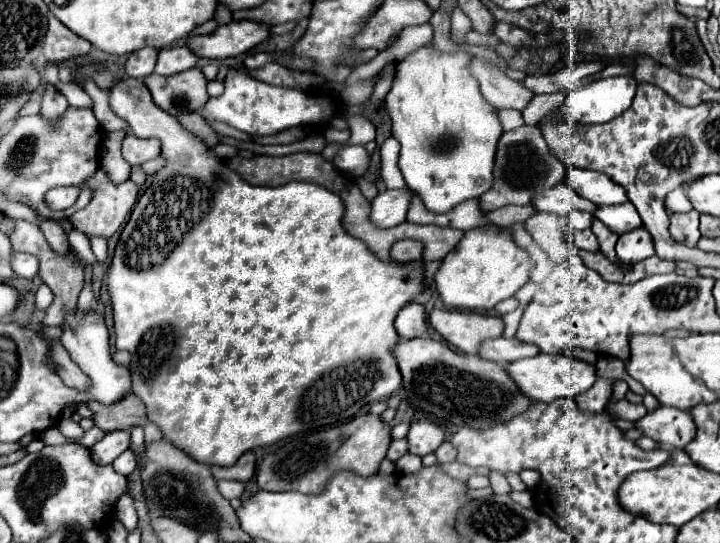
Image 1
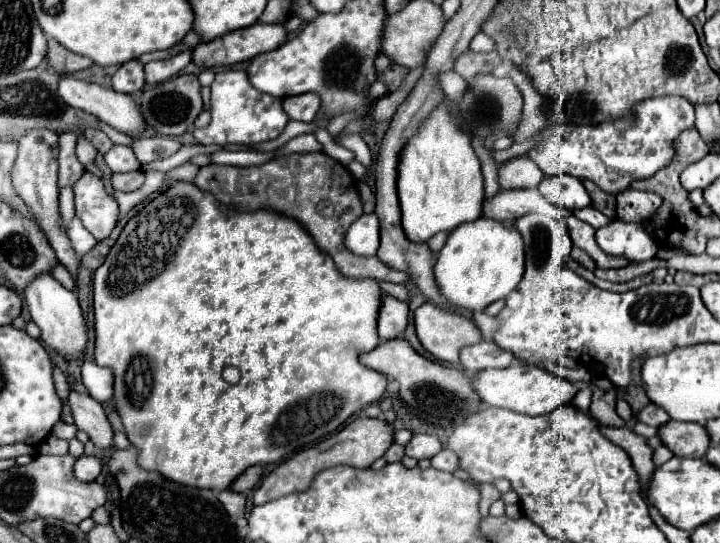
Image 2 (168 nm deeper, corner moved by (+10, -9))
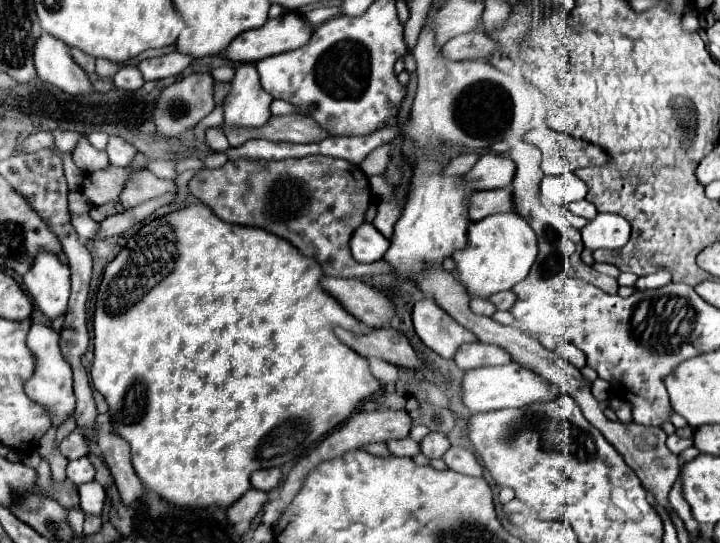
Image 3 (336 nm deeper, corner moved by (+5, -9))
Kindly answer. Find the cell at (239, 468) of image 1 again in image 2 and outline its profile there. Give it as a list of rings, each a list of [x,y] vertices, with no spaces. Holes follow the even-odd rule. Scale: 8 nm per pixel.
[[[250,466],[250,468],[246,468],[246,470],[232,482],[230,490],[234,490],[234,492],[248,492],[248,490],[252,490],[252,488],[258,484],[260,476],[262,476],[262,466]]]

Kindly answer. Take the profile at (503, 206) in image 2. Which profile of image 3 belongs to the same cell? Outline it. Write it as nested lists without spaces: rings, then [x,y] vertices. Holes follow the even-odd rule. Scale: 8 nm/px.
[[[483,190],[483,192],[473,192],[467,196],[467,212],[469,212],[469,220],[481,220],[489,214],[497,214],[497,212],[509,212],[513,210],[513,196],[511,190]]]

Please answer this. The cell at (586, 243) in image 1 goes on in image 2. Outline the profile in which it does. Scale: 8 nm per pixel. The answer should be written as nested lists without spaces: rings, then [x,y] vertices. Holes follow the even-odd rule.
[[[574,248],[570,256],[572,256],[576,262],[580,262],[582,266],[586,266],[588,270],[592,270],[592,272],[598,268],[598,266],[596,266],[596,262],[594,262],[594,260],[584,252],[584,250],[580,250],[580,248]]]

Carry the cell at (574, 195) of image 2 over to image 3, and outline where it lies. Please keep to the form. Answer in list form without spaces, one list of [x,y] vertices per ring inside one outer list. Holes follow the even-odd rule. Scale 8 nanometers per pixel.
[[[573,174],[545,176],[541,182],[541,196],[543,196],[543,200],[551,200],[551,202],[563,206],[569,200],[585,198],[585,184],[581,180],[577,180],[577,176],[573,176]]]

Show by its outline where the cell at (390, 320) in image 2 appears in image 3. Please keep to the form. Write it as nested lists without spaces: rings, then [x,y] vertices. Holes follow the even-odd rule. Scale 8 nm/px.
[[[323,276],[321,288],[337,298],[339,304],[367,328],[387,324],[395,314],[393,302],[385,294],[373,290],[357,278]]]

